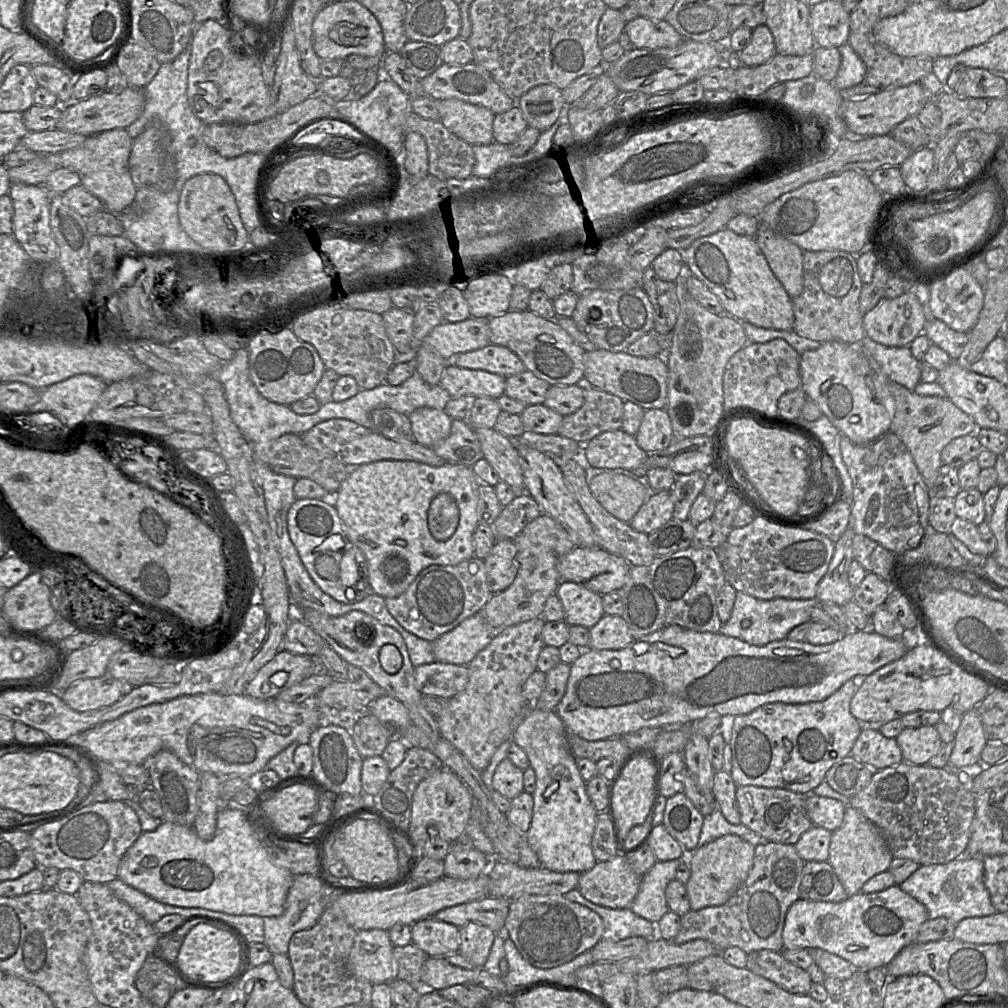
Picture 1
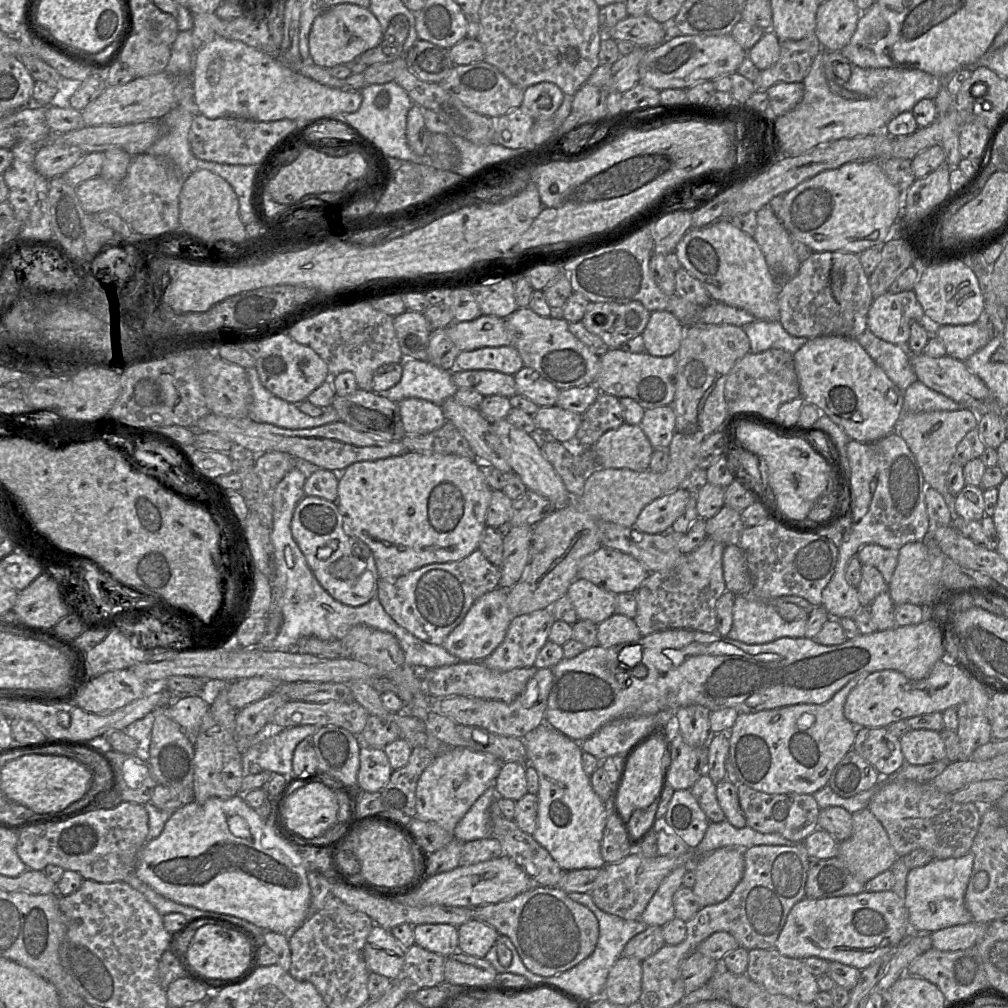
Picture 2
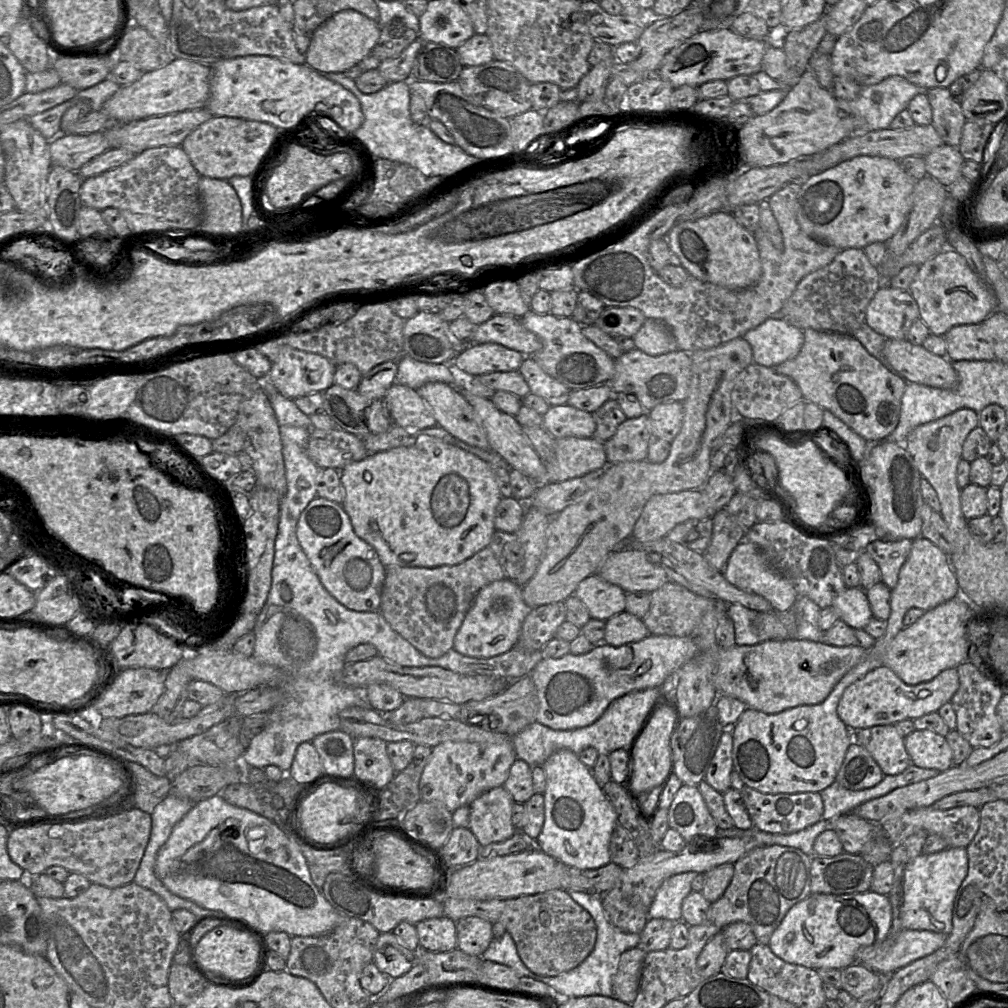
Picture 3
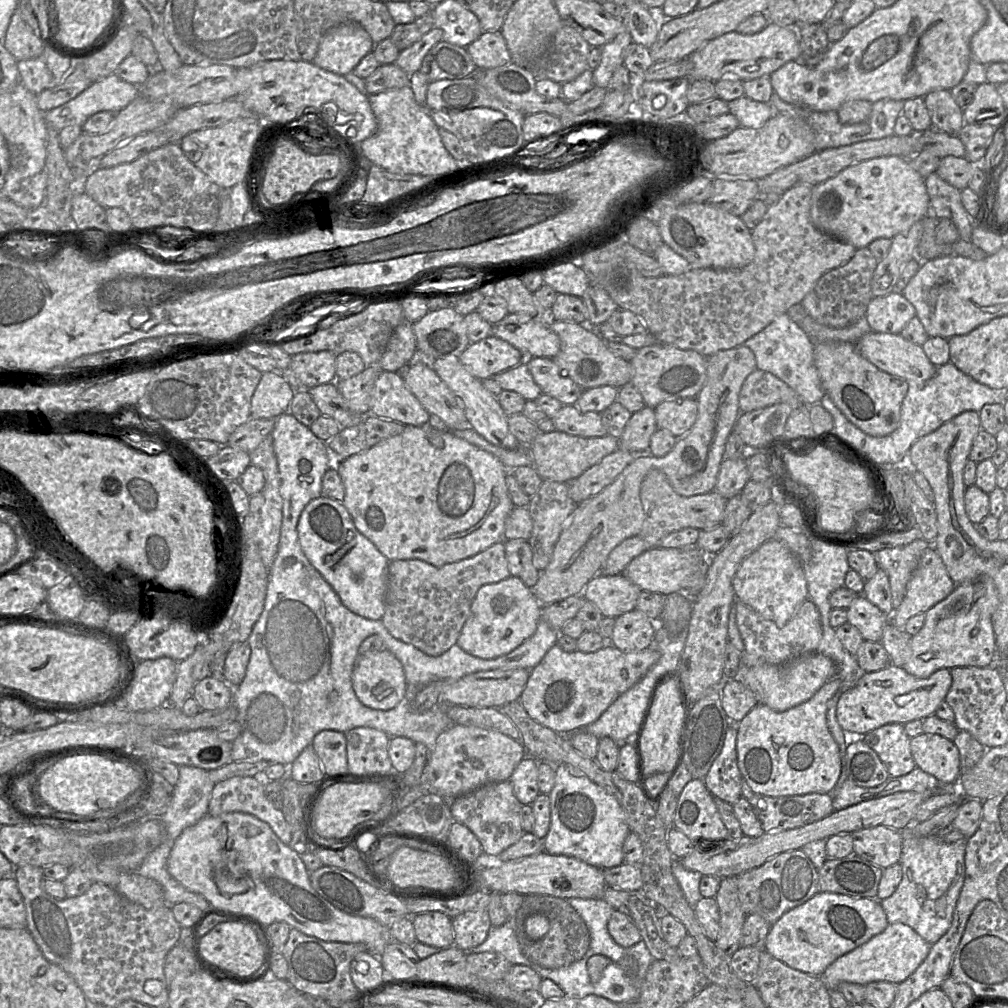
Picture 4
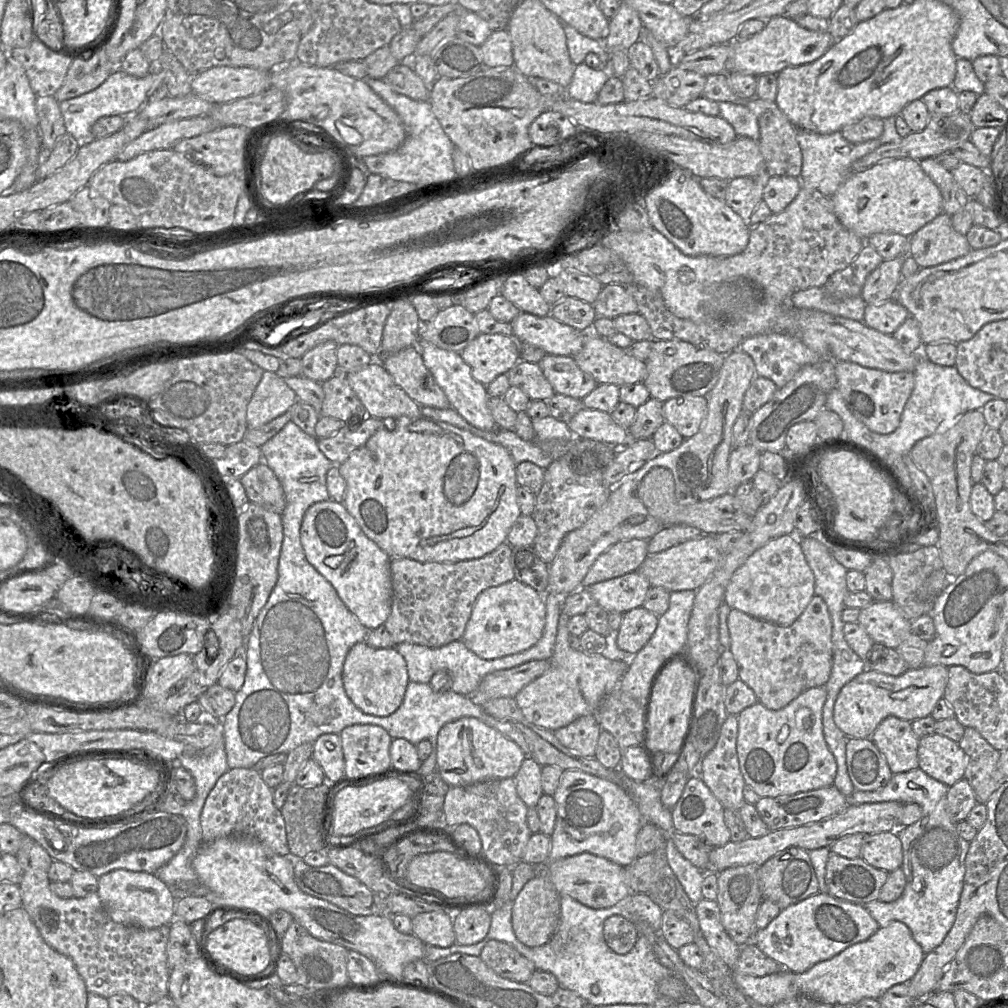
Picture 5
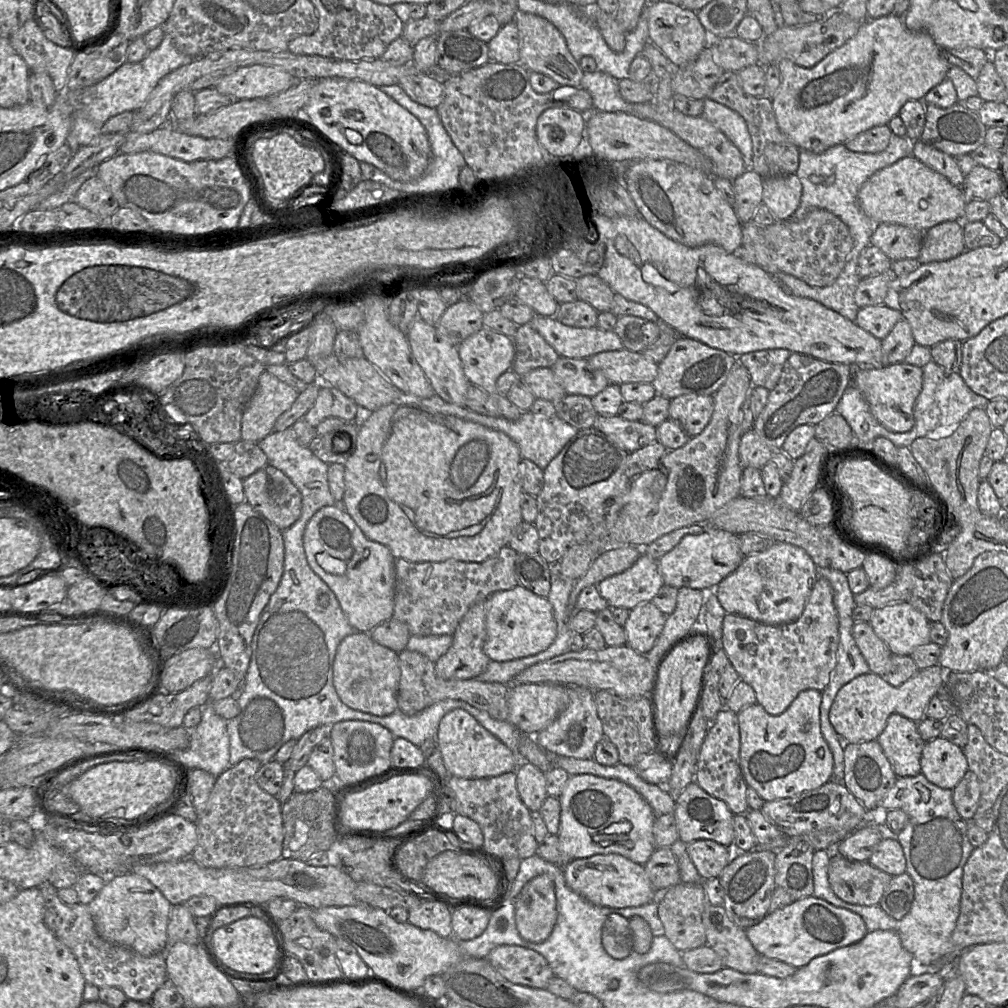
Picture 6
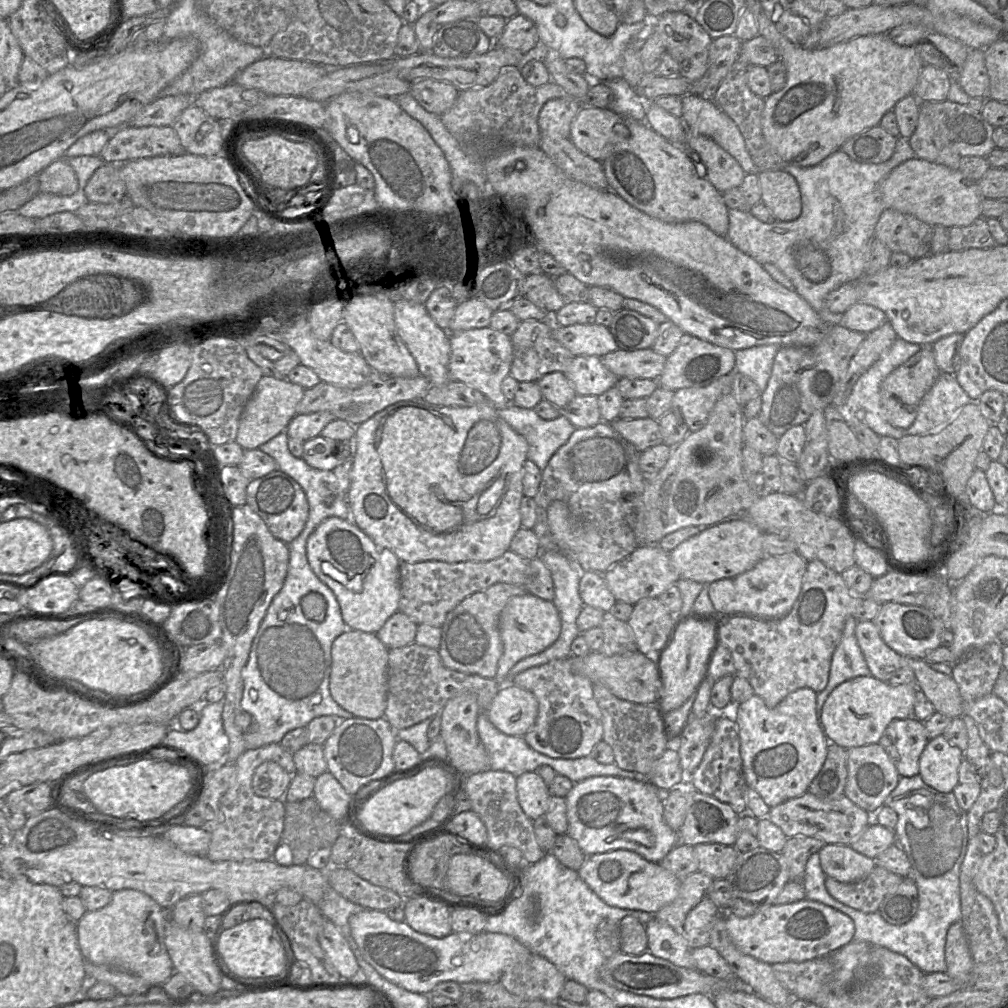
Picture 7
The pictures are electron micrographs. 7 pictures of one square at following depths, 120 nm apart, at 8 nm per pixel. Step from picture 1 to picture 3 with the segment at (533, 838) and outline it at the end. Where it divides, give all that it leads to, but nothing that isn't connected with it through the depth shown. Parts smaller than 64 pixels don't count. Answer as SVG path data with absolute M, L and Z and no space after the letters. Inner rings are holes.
M568 749L553 753L542 764L546 776L545 820L535 846L569 867L597 869L611 862L609 844L617 812L578 755Z

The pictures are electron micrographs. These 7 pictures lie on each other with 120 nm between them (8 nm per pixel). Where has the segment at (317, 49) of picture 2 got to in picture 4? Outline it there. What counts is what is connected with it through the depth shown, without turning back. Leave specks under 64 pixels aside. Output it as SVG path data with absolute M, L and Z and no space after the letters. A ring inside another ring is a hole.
M344 23L331 28L322 37L313 63L330 72L345 76L373 51L375 44L358 23Z

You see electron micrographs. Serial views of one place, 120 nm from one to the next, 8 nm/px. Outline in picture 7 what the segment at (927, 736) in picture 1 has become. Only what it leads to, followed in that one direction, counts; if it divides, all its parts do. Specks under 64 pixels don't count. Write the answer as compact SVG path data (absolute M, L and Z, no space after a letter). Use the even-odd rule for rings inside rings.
M939 735L928 741L919 760L922 780L941 793L953 791L959 779L964 751Z

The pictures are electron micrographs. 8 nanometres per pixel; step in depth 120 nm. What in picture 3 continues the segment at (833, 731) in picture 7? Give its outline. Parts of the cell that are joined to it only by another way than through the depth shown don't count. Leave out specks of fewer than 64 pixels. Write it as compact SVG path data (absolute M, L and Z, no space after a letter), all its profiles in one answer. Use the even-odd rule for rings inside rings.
M884 665L868 672L845 689L837 706L837 714L852 732L873 726L894 725L905 719L917 719L937 712L942 705L951 701L958 688L957 668L943 670L928 682L908 685Z

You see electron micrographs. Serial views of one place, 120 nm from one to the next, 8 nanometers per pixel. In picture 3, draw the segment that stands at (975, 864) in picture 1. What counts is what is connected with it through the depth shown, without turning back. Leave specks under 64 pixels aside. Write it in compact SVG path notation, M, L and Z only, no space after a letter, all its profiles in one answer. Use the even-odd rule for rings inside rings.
M948 847L933 854L920 854L907 866L903 877L903 929L926 930L948 935L952 930L953 903L967 876L968 854L965 847Z

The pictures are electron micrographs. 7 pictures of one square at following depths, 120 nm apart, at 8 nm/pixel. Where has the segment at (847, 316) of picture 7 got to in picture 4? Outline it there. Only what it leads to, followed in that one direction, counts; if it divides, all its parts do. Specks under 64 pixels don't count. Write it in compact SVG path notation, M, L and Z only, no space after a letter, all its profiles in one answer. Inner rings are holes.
M902 293L873 297L866 310L866 319L874 332L900 334L916 316L916 309Z

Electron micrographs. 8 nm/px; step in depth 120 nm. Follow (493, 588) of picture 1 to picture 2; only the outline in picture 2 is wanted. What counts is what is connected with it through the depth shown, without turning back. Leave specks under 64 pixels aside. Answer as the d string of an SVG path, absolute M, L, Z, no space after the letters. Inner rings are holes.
M527 525L505 528L498 587L510 589L525 573L530 557L532 528Z

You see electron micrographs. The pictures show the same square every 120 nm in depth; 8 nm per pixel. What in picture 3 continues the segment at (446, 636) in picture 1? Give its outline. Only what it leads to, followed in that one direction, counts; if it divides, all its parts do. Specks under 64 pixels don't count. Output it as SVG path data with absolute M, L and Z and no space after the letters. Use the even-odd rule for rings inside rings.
M506 578L489 583L475 596L454 637L453 649L474 658L492 658L511 650L518 642L522 624L531 609L524 602L522 587L514 580Z

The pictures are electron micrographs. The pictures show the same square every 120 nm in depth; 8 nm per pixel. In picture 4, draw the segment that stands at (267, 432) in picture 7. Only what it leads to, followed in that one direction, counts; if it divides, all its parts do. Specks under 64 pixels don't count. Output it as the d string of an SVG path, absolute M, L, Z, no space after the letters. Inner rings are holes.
M281 372L262 373L250 404L250 418L269 419L289 411L295 389Z

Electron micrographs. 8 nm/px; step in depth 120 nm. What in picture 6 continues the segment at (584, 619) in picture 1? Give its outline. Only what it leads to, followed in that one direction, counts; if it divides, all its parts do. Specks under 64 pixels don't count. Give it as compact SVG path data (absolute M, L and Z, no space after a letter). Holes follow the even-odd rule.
M643 552L630 568L605 578L597 584L597 587L600 595L608 602L608 608L621 607L631 610L642 603L649 602L663 585L657 560Z

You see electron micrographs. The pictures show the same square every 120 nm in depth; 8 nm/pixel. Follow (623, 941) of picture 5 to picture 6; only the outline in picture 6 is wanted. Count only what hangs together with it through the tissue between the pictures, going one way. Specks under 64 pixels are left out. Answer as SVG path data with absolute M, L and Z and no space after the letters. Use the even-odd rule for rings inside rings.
M610 914L603 926L601 942L614 959L624 959L633 951L633 936L629 920L619 914Z

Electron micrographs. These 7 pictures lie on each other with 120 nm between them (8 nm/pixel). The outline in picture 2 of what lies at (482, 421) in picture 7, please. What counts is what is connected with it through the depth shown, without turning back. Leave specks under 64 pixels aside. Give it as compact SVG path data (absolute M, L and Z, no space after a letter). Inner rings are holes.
M406 452L399 456L356 462L340 473L336 503L344 516L345 528L371 549L380 579L393 580L429 564L459 561L478 549L482 533L487 526L486 513L492 493L492 489L481 471L480 463L479 460L467 459L456 455Z

